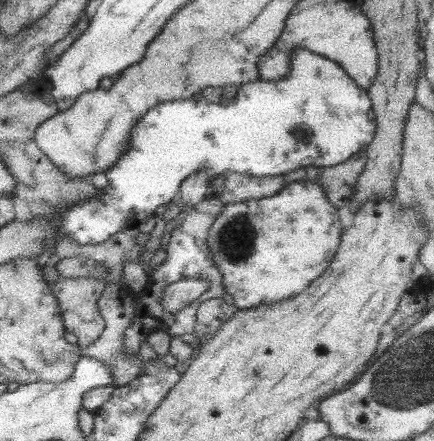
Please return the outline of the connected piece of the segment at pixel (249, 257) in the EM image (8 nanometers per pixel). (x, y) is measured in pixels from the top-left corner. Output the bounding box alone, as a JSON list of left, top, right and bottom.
[206,181,344,309]

